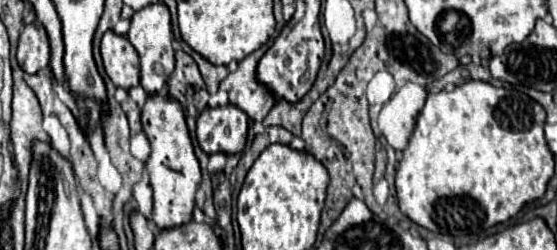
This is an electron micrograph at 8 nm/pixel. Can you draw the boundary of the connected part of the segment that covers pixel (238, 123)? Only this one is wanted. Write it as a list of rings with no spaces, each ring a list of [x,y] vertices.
[[[207,107],[197,119],[197,141],[205,153],[241,153],[247,141],[249,119],[235,107]]]

